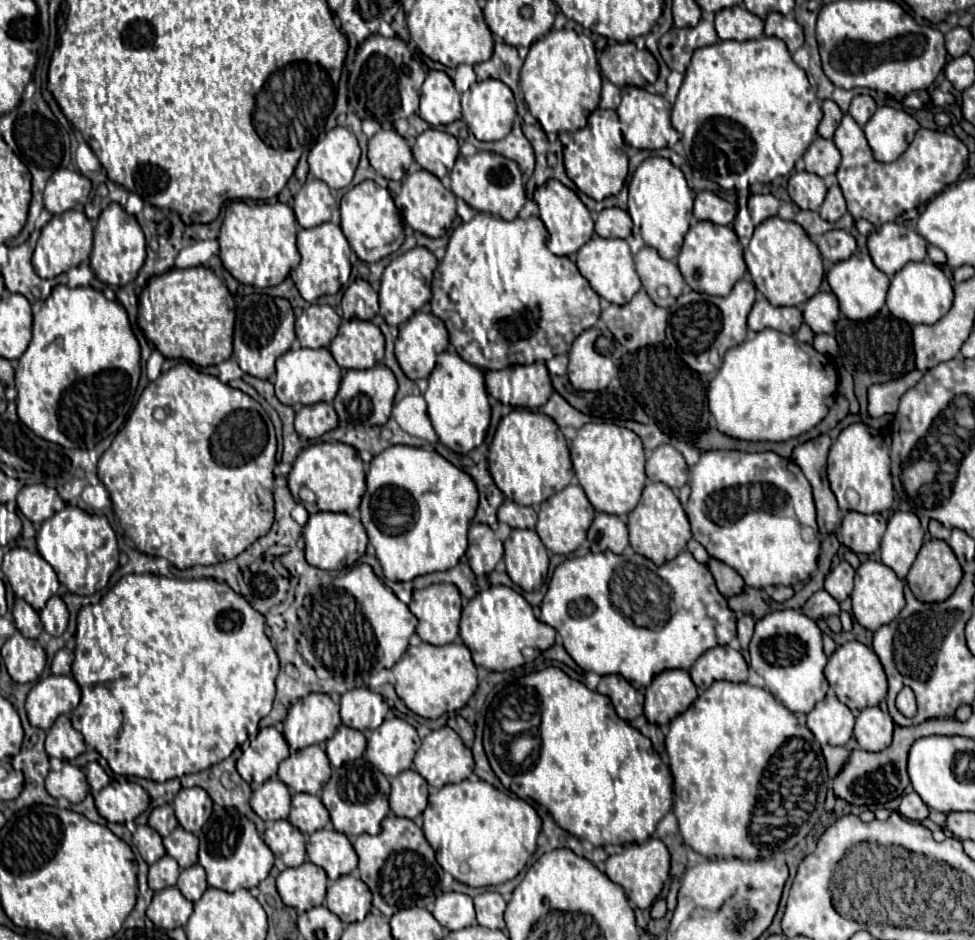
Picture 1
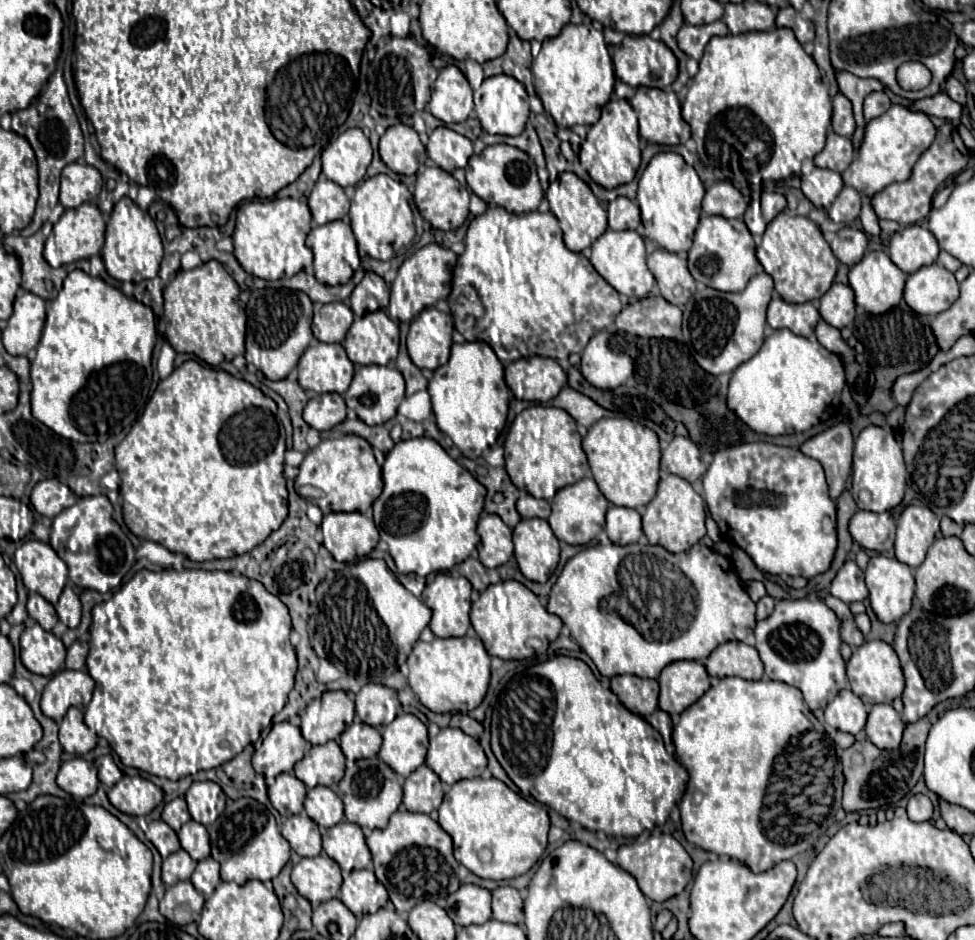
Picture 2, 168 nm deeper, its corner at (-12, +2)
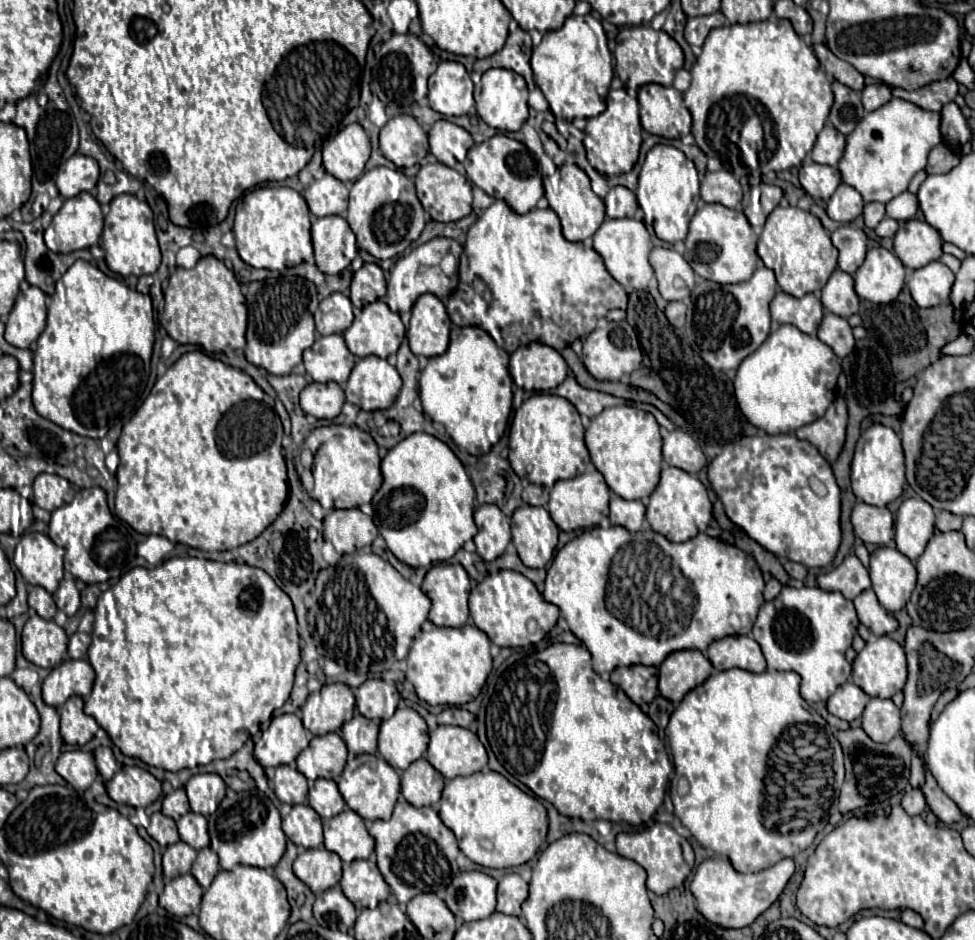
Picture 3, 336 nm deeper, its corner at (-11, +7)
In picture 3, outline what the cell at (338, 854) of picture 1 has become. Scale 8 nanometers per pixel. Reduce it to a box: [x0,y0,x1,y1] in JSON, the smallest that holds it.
[325,809,373,863]

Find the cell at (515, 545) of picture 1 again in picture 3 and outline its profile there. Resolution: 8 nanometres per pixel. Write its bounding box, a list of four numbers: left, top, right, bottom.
[511,507,559,569]

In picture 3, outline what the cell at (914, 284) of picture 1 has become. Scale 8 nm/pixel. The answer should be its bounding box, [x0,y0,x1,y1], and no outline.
[907,261,955,307]

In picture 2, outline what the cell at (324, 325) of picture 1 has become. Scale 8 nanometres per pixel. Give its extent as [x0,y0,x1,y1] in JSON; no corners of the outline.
[312,302,352,342]

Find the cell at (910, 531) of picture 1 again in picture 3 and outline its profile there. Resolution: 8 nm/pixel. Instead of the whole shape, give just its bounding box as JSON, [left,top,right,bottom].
[895,499,935,563]

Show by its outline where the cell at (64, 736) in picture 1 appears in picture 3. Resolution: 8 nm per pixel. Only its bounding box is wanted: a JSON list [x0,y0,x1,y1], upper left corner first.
[59,695,99,747]

